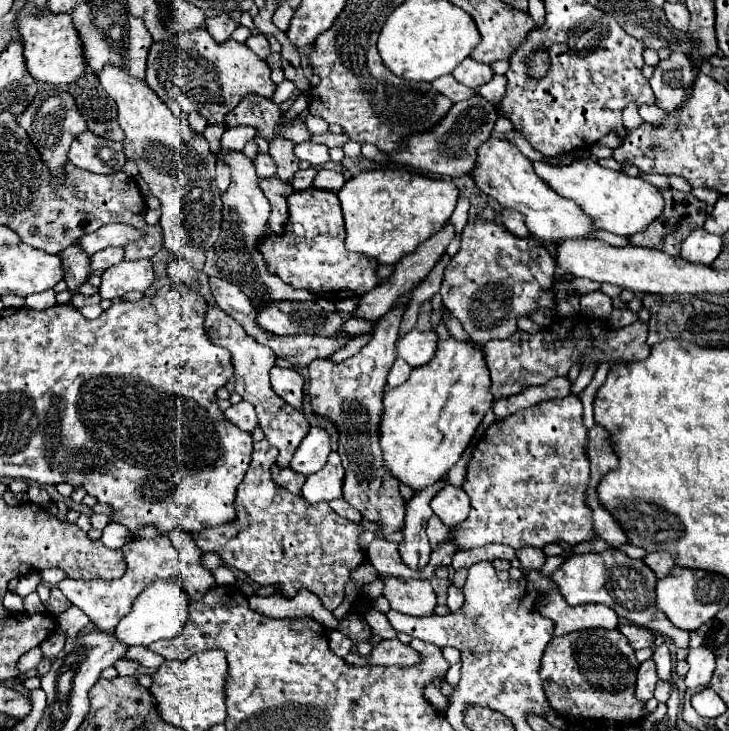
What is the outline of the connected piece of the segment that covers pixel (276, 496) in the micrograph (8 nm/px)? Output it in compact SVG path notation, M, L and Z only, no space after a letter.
M266 440L254 442L250 468L242 484L238 486L238 494L234 502L236 518L228 524L200 530L194 538L196 546L202 552L216 552L226 566L242 570L260 586L278 586L278 592L286 598L296 596L300 590L308 590L316 594L328 610L336 610L346 600L344 586L350 582L350 574L368 560L366 550L360 546L362 526L342 518L328 504L310 506L308 502L302 502L300 496L294 496L284 488L276 486L276 482L270 476L270 466L276 462L276 458L278 458L278 450L274 450L274 446L270 446Z

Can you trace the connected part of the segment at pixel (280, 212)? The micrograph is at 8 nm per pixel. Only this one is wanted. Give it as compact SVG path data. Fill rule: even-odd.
M272 176L272 178L262 178L260 180L260 188L264 192L264 196L270 202L270 226L274 232L282 234L282 226L286 224L286 214L288 214L288 206L286 206L286 198L294 192L294 188L286 182L282 182L280 178Z

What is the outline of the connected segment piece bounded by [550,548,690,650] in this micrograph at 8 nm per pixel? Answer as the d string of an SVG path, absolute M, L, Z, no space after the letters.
M606 550L606 552L586 552L586 554L572 554L560 568L552 572L552 582L558 588L558 592L564 596L564 600L570 606L576 604L588 604L598 602L610 606L620 618L626 618L630 624L648 628L652 632L658 632L662 636L668 636L674 640L676 648L688 650L688 632L676 628L666 614L662 614L654 606L654 582L658 580L656 574L650 574L648 566L644 566L642 560L628 558L620 550Z

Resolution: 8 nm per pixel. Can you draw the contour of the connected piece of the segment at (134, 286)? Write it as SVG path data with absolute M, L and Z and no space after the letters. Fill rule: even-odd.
M150 260L118 262L102 274L102 284L98 288L98 294L102 298L112 300L132 290L144 292L152 282L154 282L154 272Z

